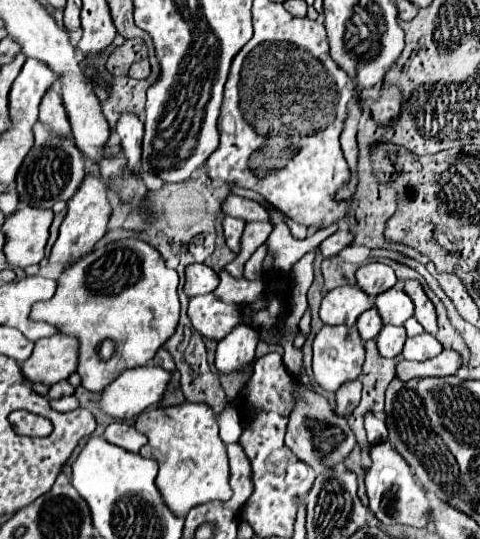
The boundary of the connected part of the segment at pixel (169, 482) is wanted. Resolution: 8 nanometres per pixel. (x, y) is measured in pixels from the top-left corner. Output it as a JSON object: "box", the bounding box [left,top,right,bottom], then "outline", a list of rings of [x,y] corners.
{"box":[136,401,232,515],"outline":[[[186,401],[176,407],[156,407],[138,415],[136,429],[148,437],[140,455],[158,461],[160,473],[156,477],[156,485],[176,515],[182,515],[196,505],[214,501],[216,497],[232,497],[232,489],[228,485],[230,473],[226,445],[218,435],[218,419],[208,405]]]}

